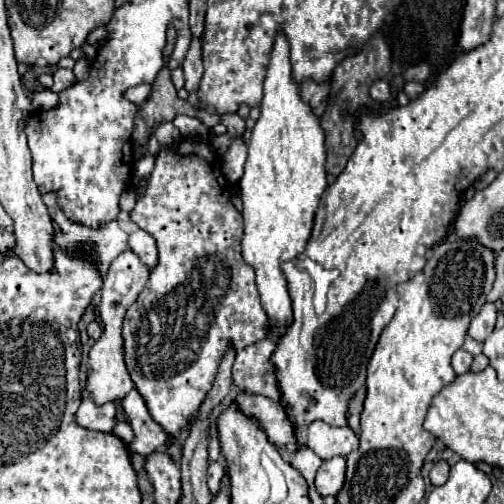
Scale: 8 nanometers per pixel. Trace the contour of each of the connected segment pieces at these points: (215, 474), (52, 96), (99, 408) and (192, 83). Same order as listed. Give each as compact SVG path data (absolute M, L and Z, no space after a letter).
M224 459L214 461L214 463L210 463L210 467L208 467L208 487L210 487L212 493L216 493L218 487L220 487L220 479L224 477L224 467L226 467Z
M44 89L44 91L40 91L40 93L34 93L32 95L32 105L36 107L36 109L52 109L52 107L56 107L58 105L58 93L54 93L54 91L50 91L50 89Z
M86 397L86 399L82 399L80 409L76 413L76 423L86 429L92 429L92 431L112 433L112 429L116 425L116 407L114 407L114 403L96 405L90 397Z
M192 39L192 45L190 45L190 51L188 51L186 59L184 59L182 71L184 71L184 77L186 77L186 89L188 89L188 91L198 89L200 79L202 79L202 75L204 75L202 43L200 43L198 39Z

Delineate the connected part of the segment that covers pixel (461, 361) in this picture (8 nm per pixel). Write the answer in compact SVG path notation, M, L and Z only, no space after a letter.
M458 349L452 357L452 369L456 375L464 375L470 369L470 363L472 363L472 355L462 349Z

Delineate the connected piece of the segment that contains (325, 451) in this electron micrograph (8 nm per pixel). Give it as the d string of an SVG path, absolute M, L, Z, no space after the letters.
M314 421L308 431L308 447L320 459L332 459L336 455L346 457L358 447L358 437L354 437L350 427L332 427L324 421Z

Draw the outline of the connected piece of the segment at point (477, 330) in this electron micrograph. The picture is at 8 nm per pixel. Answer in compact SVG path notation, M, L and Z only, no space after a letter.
M484 303L480 313L472 319L468 335L476 341L484 341L494 331L494 325L496 325L496 305Z

